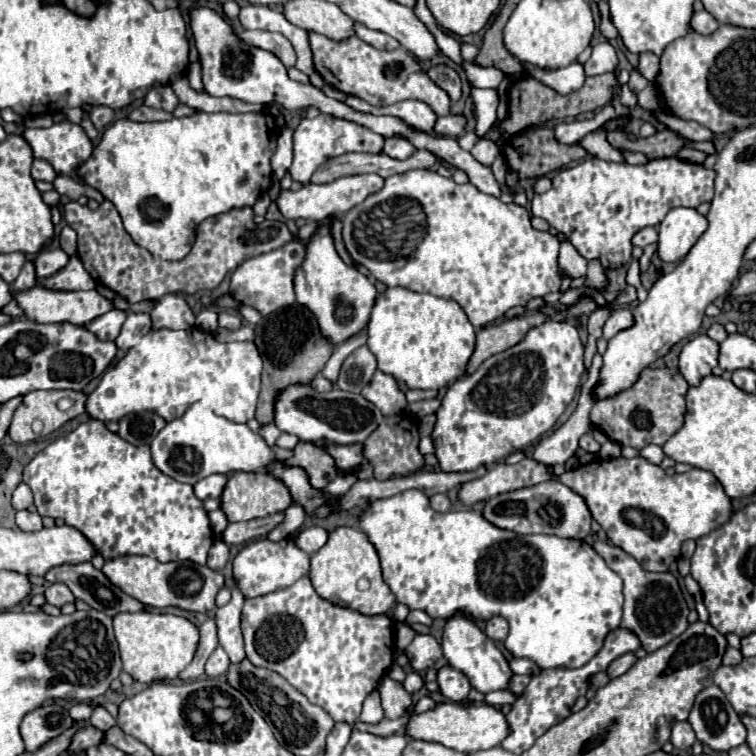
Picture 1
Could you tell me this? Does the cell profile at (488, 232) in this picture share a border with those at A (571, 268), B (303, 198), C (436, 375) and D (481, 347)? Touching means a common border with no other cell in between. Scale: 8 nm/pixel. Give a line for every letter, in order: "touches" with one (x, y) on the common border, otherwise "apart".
A: touches (558, 260)
B: touches (364, 198)
C: touches (439, 295)
D: touches (490, 324)

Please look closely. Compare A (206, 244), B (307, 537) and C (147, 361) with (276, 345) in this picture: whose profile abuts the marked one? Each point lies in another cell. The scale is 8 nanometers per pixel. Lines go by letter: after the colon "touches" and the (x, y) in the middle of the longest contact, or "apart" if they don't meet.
A: apart
B: apart
C: touches (259, 354)

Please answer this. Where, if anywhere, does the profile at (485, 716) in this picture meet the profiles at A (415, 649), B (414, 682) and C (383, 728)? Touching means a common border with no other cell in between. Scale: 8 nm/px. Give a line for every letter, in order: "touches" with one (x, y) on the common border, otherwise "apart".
A: apart
B: apart
C: touches (404, 724)

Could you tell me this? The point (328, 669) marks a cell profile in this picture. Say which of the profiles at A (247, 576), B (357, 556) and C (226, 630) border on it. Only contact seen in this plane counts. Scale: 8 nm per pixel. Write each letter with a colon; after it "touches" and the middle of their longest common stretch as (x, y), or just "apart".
A: touches (278, 590)
B: touches (339, 605)
C: touches (241, 629)

